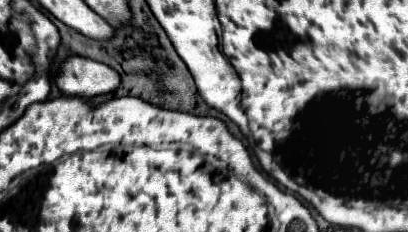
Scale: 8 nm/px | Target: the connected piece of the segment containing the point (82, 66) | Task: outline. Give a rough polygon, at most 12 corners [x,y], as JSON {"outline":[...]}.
{"outline":[[71,56],[55,82],[69,96],[115,92],[121,76],[107,64]]}

